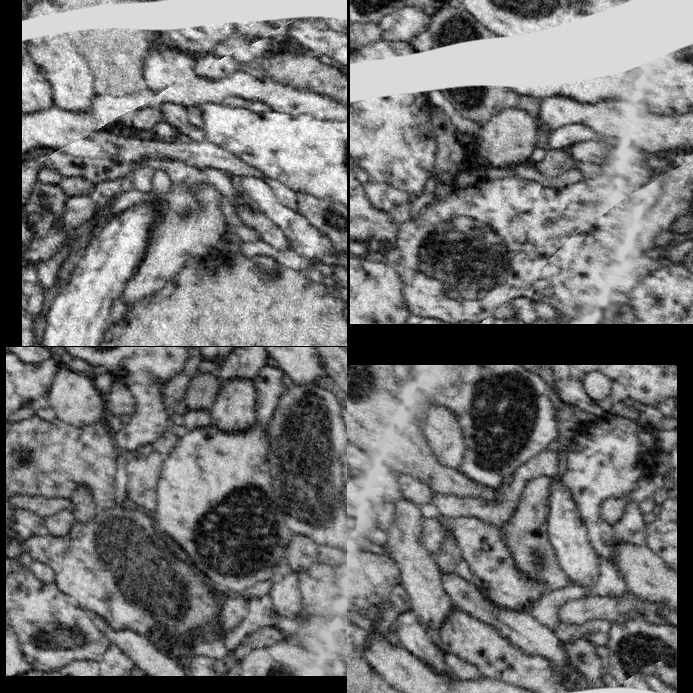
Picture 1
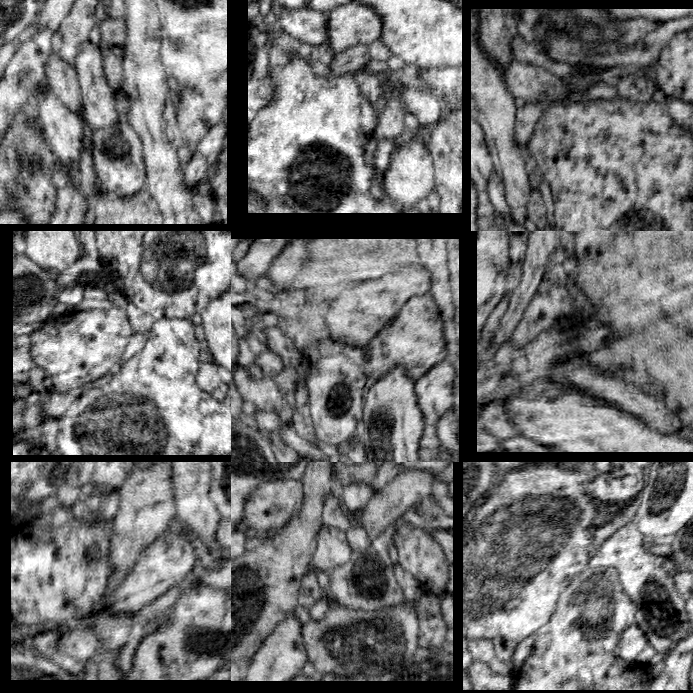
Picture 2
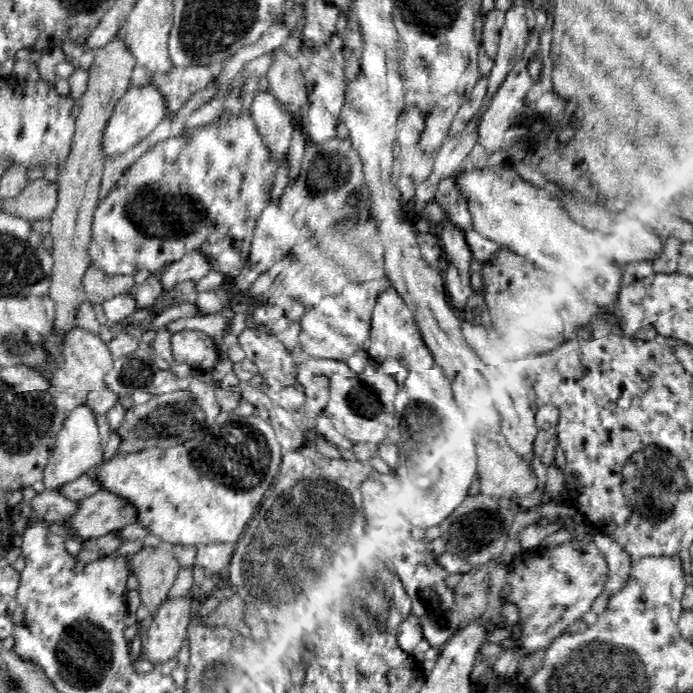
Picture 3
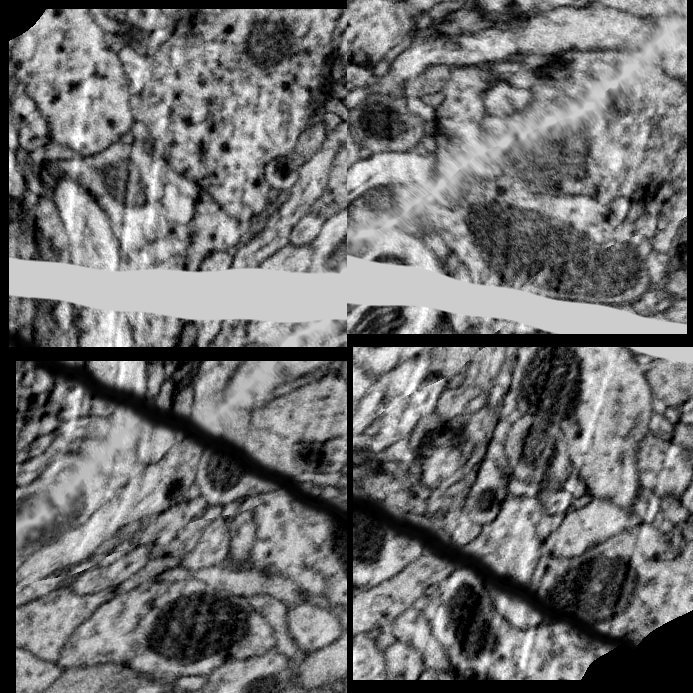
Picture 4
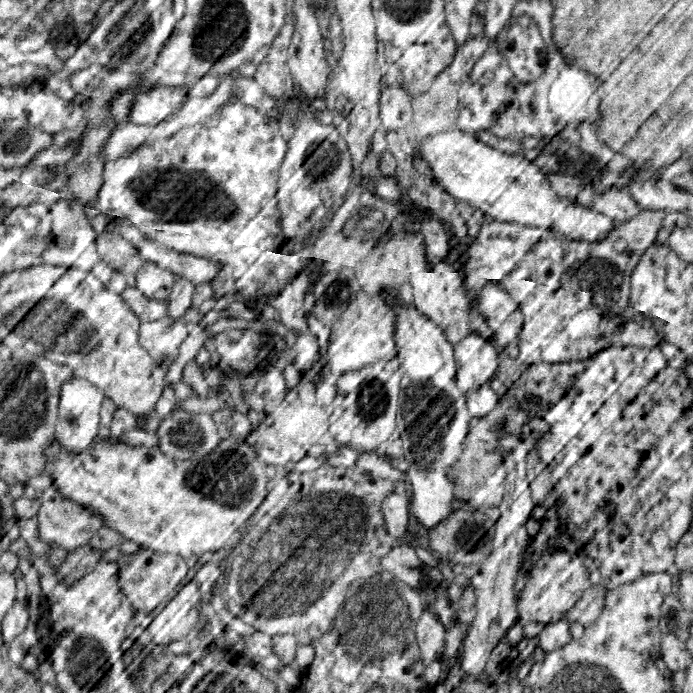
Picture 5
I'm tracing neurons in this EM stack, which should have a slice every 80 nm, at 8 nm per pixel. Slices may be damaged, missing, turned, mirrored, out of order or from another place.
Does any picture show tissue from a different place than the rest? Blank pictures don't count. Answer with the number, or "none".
none

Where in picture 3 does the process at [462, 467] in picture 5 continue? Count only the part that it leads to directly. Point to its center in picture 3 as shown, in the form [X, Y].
[504, 475]

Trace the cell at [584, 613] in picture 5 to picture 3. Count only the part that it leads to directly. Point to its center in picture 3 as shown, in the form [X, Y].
[619, 562]

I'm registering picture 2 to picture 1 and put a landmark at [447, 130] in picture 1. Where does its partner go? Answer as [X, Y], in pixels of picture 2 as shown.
[68, 301]

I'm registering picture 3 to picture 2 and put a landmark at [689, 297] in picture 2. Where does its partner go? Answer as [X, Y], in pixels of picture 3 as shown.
[644, 101]

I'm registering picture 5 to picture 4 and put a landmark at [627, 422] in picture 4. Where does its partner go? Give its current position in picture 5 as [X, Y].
[144, 515]

